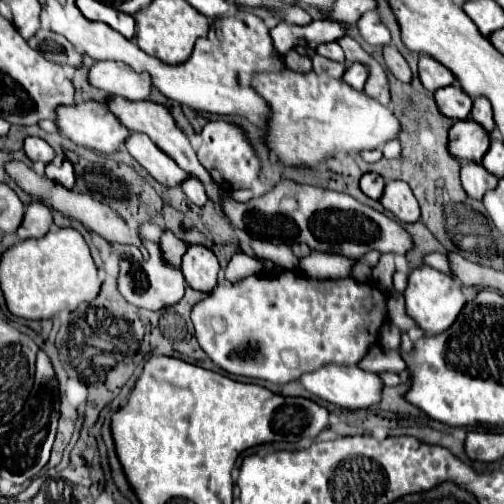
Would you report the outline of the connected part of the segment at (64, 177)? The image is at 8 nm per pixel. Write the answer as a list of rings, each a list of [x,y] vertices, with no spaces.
[[[62,162],[62,166],[48,164],[44,174],[48,180],[52,180],[64,188],[74,188],[74,172],[72,172],[72,164],[68,164],[68,162]]]

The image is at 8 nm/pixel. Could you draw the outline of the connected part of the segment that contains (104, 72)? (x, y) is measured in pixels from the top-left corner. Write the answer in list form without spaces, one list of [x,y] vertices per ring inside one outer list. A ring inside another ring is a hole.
[[[96,62],[90,68],[88,80],[94,88],[128,100],[146,100],[152,90],[148,72],[134,72],[124,62]]]

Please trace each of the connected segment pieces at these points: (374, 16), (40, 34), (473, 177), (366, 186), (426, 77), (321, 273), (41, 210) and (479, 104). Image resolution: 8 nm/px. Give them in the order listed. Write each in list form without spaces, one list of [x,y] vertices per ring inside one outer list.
[[[376,10],[372,12],[366,12],[360,20],[358,20],[358,30],[360,30],[360,36],[372,44],[372,46],[386,46],[390,44],[390,32],[388,28],[380,22],[380,16]]]
[[[40,28],[36,32],[36,36],[32,36],[32,40],[28,40],[28,44],[50,62],[68,64],[74,68],[82,66],[82,54],[76,52],[76,48],[68,40],[64,40],[64,36],[52,32],[52,30]]]
[[[464,162],[460,170],[460,182],[462,182],[464,192],[474,200],[482,200],[482,196],[488,190],[494,190],[498,186],[496,176],[486,172],[482,164],[464,164]]]
[[[368,172],[360,178],[360,188],[368,198],[378,200],[382,196],[382,188],[384,188],[384,180],[376,174],[376,172]]]
[[[424,54],[418,60],[418,78],[420,78],[422,86],[430,92],[450,86],[454,82],[452,74],[442,64],[436,64],[436,60],[432,60],[430,56],[424,56]]]
[[[312,250],[308,256],[300,258],[298,268],[312,276],[312,278],[336,278],[336,276],[350,276],[358,260],[346,258],[334,252],[318,252]]]
[[[30,202],[30,204],[26,206],[22,224],[20,224],[18,230],[16,230],[16,236],[18,236],[20,240],[44,236],[44,234],[48,232],[48,228],[50,228],[50,222],[52,222],[50,208],[44,206],[42,202]]]
[[[484,98],[474,100],[474,106],[472,106],[472,112],[470,112],[470,118],[472,118],[474,122],[478,122],[488,134],[492,134],[494,128],[496,128],[496,124],[494,124],[494,120],[492,120],[492,108],[490,108],[488,100],[484,100]]]

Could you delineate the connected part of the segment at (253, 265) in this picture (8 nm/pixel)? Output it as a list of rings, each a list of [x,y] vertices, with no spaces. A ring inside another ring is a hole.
[[[234,252],[230,262],[228,262],[228,268],[226,268],[226,278],[228,280],[240,280],[244,276],[250,276],[250,274],[260,274],[264,270],[264,262],[260,258],[254,258],[254,256],[248,256],[244,252]]]

